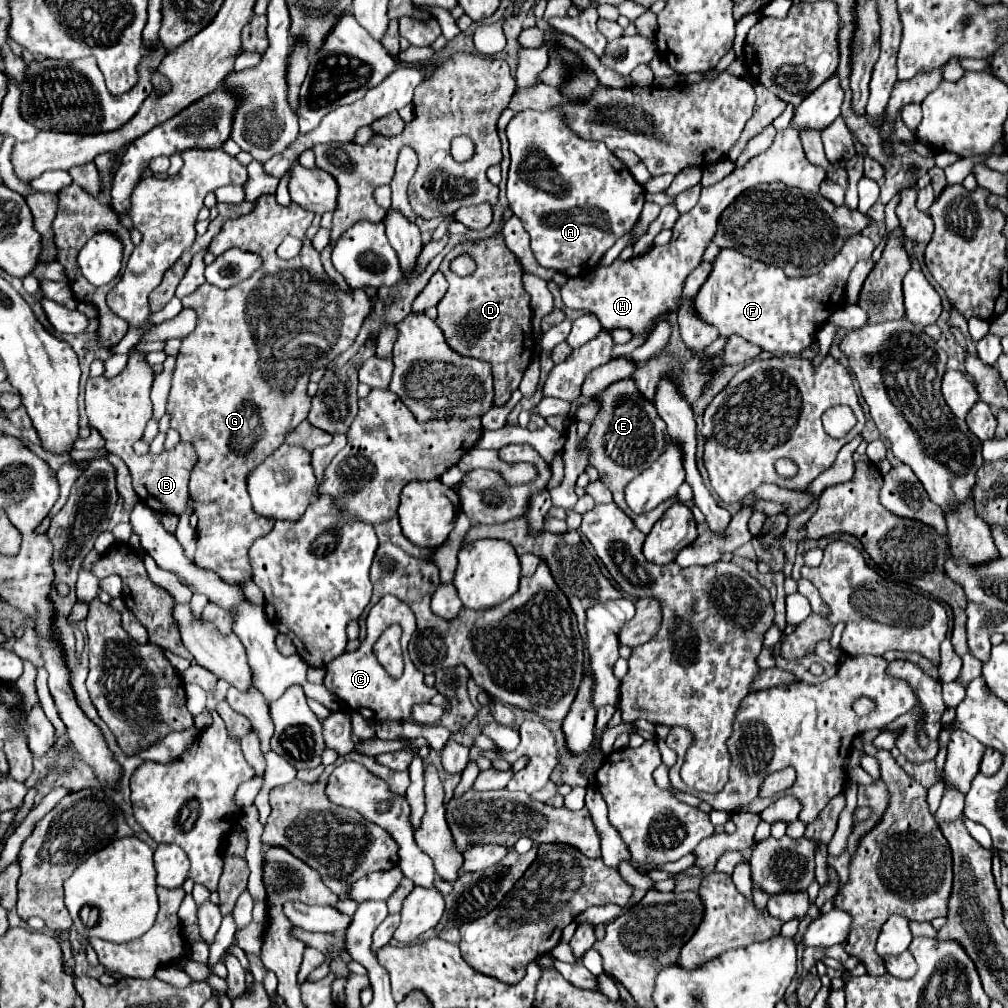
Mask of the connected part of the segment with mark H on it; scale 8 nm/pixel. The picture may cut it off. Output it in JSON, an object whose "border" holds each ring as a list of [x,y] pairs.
{"border":[[[787,127],[785,131],[779,131],[775,135],[773,145],[763,155],[753,157],[745,167],[735,169],[723,181],[701,189],[697,205],[687,215],[681,215],[677,219],[669,245],[651,247],[651,251],[647,251],[645,255],[631,257],[627,261],[615,259],[609,267],[597,267],[595,271],[591,271],[591,275],[569,279],[561,287],[563,303],[569,309],[583,309],[595,313],[603,329],[627,327],[633,335],[647,335],[657,317],[677,311],[687,275],[703,263],[703,253],[717,233],[717,221],[737,195],[759,183],[773,181],[781,181],[789,187],[797,187],[817,195],[823,179],[825,171],[807,161],[797,131],[793,127]]]}

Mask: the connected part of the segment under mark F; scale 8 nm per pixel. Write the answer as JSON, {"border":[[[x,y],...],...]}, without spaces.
{"border":[[[853,235],[841,253],[819,275],[789,279],[781,267],[755,261],[731,249],[721,249],[713,271],[693,303],[701,319],[715,325],[723,337],[741,335],[771,353],[801,353],[815,333],[845,303],[845,283],[857,261],[869,259],[875,245],[865,235]]]}

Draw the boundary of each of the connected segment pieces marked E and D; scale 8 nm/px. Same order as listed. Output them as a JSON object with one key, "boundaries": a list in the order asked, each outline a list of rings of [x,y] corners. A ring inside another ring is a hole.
{"boundaries":[[[[631,379],[613,383],[597,399],[601,401],[601,411],[597,413],[589,433],[585,435],[585,447],[589,449],[589,465],[597,469],[601,483],[607,485],[609,491],[613,493],[615,505],[633,519],[635,527],[641,533],[649,533],[653,523],[659,520],[663,511],[671,503],[677,501],[677,497],[664,501],[647,515],[635,515],[635,513],[631,515],[631,511],[625,503],[625,497],[623,497],[623,489],[635,475],[639,475],[639,471],[645,471],[667,449],[667,445],[669,445],[667,425],[657,415],[655,405],[647,403],[647,399],[639,397],[639,391],[635,391],[635,383]]],[[[499,231],[495,237],[459,243],[443,257],[439,269],[447,277],[449,289],[437,305],[439,315],[435,323],[443,329],[443,333],[447,335],[447,343],[451,343],[455,351],[493,365],[495,405],[503,405],[519,387],[523,371],[527,369],[535,351],[535,335],[531,325],[533,311],[529,305],[531,297],[523,289],[521,265],[517,257],[507,249]],[[459,253],[469,253],[477,261],[477,271],[473,275],[459,277],[449,271],[451,259],[455,259]]]]}

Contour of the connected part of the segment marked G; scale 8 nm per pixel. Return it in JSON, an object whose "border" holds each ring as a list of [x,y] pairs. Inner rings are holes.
{"border":[[[261,195],[255,211],[237,219],[229,219],[208,248],[216,257],[232,247],[257,253],[263,261],[261,267],[249,279],[231,289],[201,285],[195,293],[181,299],[183,307],[189,307],[197,313],[197,327],[181,341],[173,385],[167,399],[167,411],[173,415],[171,427],[177,429],[181,439],[189,441],[199,455],[199,463],[195,465],[189,481],[193,513],[199,517],[195,565],[215,571],[225,583],[237,587],[251,579],[249,547],[257,537],[267,535],[275,525],[275,519],[257,515],[253,511],[247,493],[247,475],[251,469],[261,465],[267,455],[271,455],[285,441],[285,435],[307,417],[311,409],[311,397],[307,395],[311,371],[327,367],[327,363],[353,345],[363,319],[371,309],[371,299],[365,295],[365,291],[351,289],[351,293],[345,293],[325,273],[321,255],[305,237],[311,221],[313,215],[301,209],[297,203],[281,207],[275,201],[275,195]],[[287,235],[303,241],[301,253],[289,261],[277,257],[277,247]]]}

